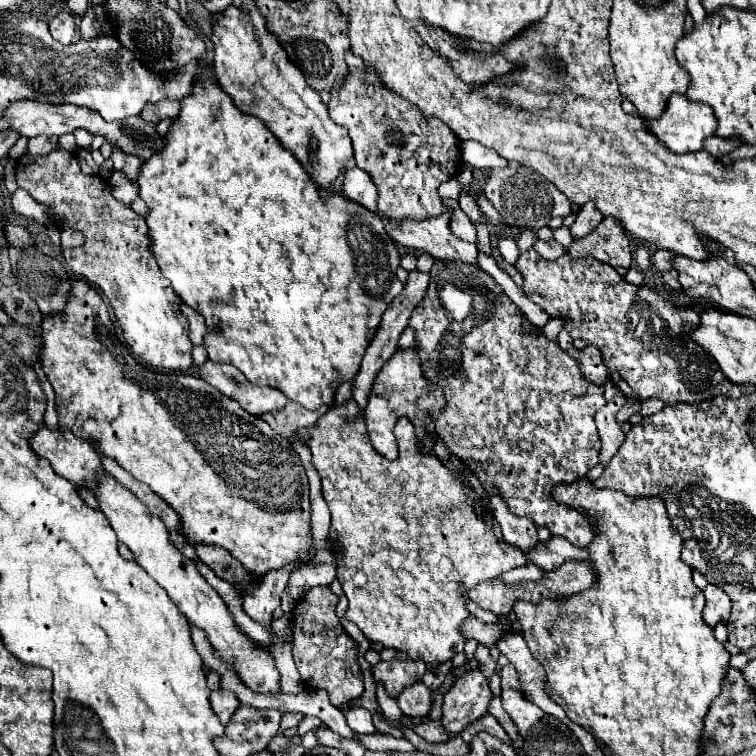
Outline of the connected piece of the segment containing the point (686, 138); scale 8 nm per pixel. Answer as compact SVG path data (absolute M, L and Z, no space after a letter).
M672 95L668 99L664 113L658 119L646 119L646 127L664 143L664 147L668 147L668 151L690 153L690 151L700 151L704 139L714 133L716 117L710 107L706 107L702 103L688 101L686 95Z

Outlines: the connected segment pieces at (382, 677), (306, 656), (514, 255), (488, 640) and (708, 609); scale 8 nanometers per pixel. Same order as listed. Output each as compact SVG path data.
M390 659L390 661L380 661L374 667L374 677L376 681L384 683L386 691L390 697L400 695L400 691L408 685L414 683L414 677L408 677L408 673L404 673L404 663L398 659Z
M312 587L294 607L292 655L302 681L308 687L326 689L332 705L340 707L364 693L364 679L358 665L358 643L344 631L336 615L338 597L330 587Z
M499 237L499 250L502 254L502 257L510 263L510 265L514 265L516 263L516 259L518 259L518 255L520 255L520 251L518 251L518 247L516 247L516 243L512 238L502 238Z
M470 615L470 617L460 625L460 633L462 633L462 637L464 637L466 641L474 639L474 641L478 641L478 643L482 643L482 645L492 647L492 645L500 639L502 629L506 629L508 625L510 625L510 621L508 621L506 617L500 617L500 625L486 625L486 623L480 623L476 617Z
M708 583L706 589L704 589L704 597L706 597L706 605L704 605L702 617L704 617L706 625L714 627L718 621L726 621L728 615L730 615L728 595L720 587Z

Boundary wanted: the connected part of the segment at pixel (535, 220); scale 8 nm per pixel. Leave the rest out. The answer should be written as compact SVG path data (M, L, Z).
M514 167L514 169L490 169L484 185L484 195L488 201L500 211L502 219L508 225L518 227L520 231L538 231L544 225L550 225L554 219L564 219L572 213L570 201L564 193L556 189L554 183L544 179L540 173L528 167Z

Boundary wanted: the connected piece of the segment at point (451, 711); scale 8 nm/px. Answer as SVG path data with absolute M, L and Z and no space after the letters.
M470 671L456 679L452 689L444 695L442 723L446 731L460 733L466 725L488 713L492 691L488 679L480 671Z

